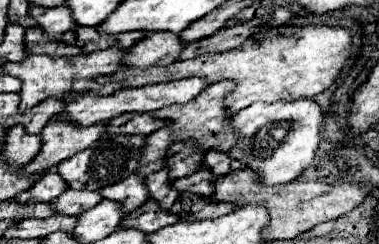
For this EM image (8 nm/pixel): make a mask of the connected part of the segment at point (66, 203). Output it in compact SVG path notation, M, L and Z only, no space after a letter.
M68 189L54 201L54 207L58 213L64 213L64 215L80 215L82 211L96 207L96 203L100 203L102 199L104 197L100 195L98 189L96 191Z

